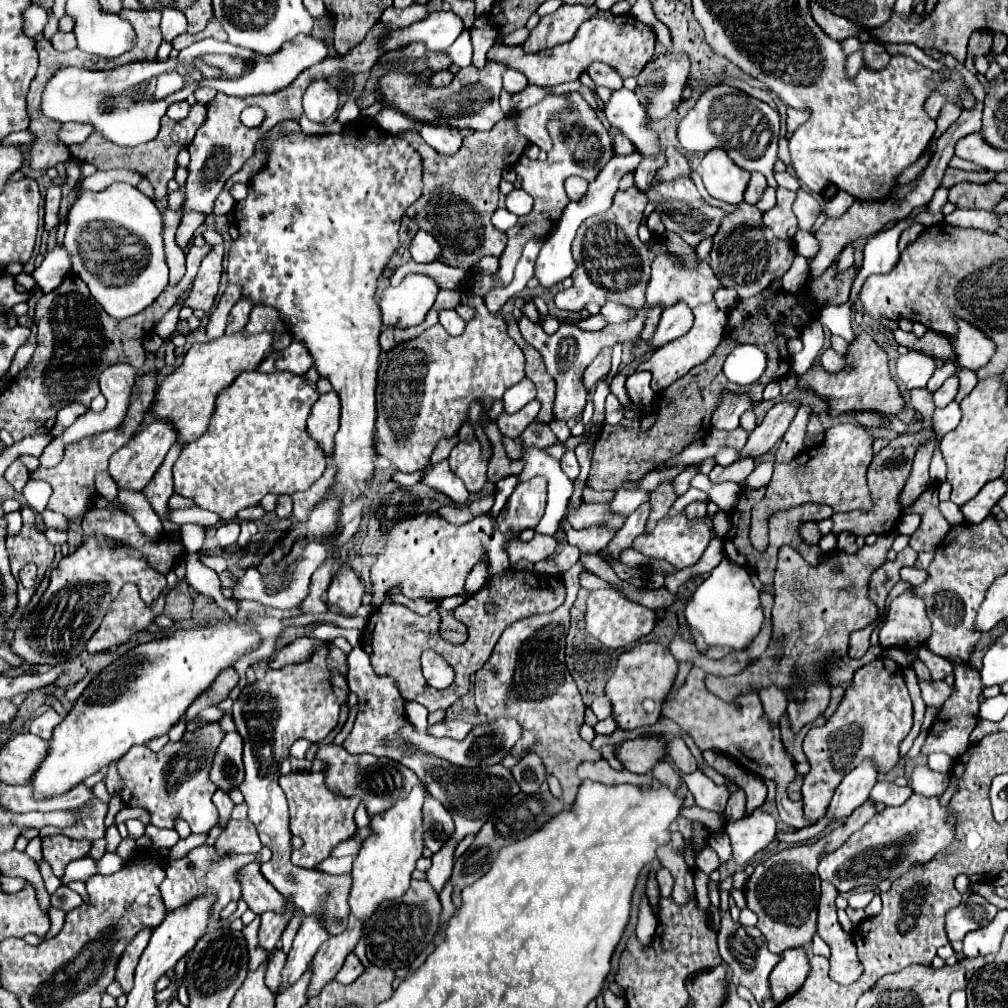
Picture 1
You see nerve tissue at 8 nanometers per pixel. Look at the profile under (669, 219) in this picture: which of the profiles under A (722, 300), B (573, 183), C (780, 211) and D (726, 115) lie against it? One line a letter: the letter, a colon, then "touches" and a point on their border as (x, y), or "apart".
A: apart
B: apart
C: apart
D: apart

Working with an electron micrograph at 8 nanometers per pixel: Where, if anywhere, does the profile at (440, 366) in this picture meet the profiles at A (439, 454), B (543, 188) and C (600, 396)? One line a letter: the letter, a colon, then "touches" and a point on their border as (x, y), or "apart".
A: touches (437, 444)
B: touches (473, 294)
C: apart

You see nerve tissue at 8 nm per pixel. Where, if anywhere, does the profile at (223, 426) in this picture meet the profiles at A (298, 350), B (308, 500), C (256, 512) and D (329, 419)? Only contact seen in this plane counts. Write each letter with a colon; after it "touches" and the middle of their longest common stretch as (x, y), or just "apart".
A: touches (280, 370)
B: touches (312, 483)
C: touches (245, 507)
D: touches (309, 434)

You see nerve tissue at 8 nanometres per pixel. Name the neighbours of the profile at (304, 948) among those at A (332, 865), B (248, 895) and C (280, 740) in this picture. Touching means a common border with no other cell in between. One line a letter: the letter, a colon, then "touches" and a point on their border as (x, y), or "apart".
A: apart
B: apart
C: touches (323, 924)

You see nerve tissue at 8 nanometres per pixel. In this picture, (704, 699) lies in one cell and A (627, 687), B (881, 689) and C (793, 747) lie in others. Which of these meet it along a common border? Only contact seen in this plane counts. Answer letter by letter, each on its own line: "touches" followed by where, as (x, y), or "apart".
A: touches (662, 702)
B: touches (804, 812)
C: touches (781, 738)

